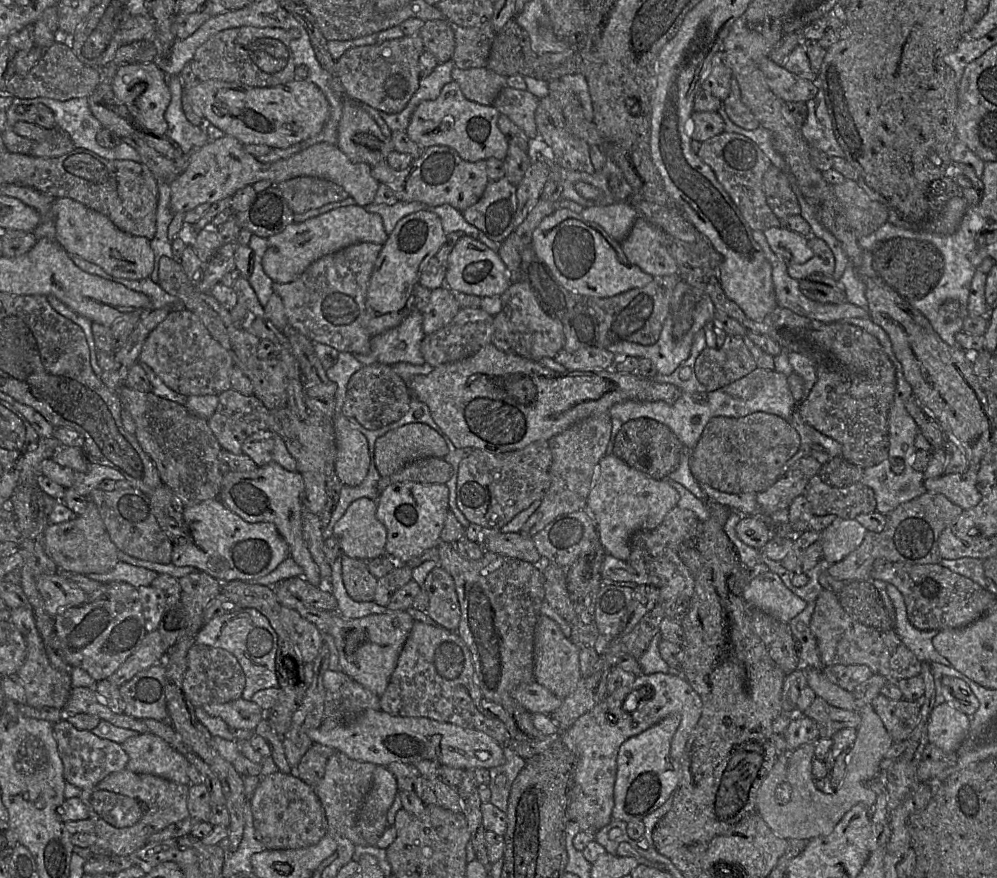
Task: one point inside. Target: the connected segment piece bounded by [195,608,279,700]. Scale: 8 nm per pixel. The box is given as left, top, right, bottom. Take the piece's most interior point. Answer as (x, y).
(246, 633)

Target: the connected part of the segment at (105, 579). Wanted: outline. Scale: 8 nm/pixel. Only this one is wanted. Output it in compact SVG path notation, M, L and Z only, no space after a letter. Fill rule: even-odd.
M119 561L114 569L109 572L87 574L86 576L100 583L124 582L135 588L139 588L141 586L151 586L152 581L158 576L158 573L147 568Z

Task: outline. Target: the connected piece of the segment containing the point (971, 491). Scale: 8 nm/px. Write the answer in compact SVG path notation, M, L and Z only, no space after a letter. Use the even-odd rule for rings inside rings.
M979 465L968 466L962 474L943 474L933 479L924 479L927 492L944 495L962 510L975 507L981 500L976 487Z

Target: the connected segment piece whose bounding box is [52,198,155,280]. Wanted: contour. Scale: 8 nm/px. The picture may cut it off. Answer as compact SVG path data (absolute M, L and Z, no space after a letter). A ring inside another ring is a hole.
M56 198L52 203L57 242L70 256L79 256L99 265L108 274L130 280L150 277L155 253L151 240L119 229L106 215L70 198Z

